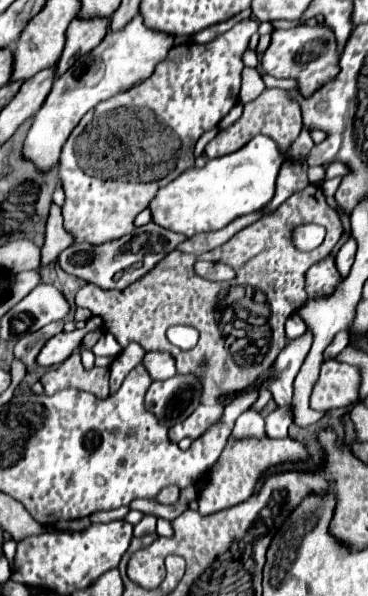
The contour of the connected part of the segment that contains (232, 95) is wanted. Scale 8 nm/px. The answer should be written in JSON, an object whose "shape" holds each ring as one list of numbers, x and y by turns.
{"shape":[[244,19,212,43,176,45,168,57,156,67,154,75,132,87,98,103,68,137,60,157,60,179,66,193,62,205,64,229,74,237,74,243,106,243,134,231,134,219,150,205,150,199,160,187,166,187,180,173,194,167,194,145,202,133,214,129,238,103,242,83,242,51,248,39,258,31,256,19]]}

